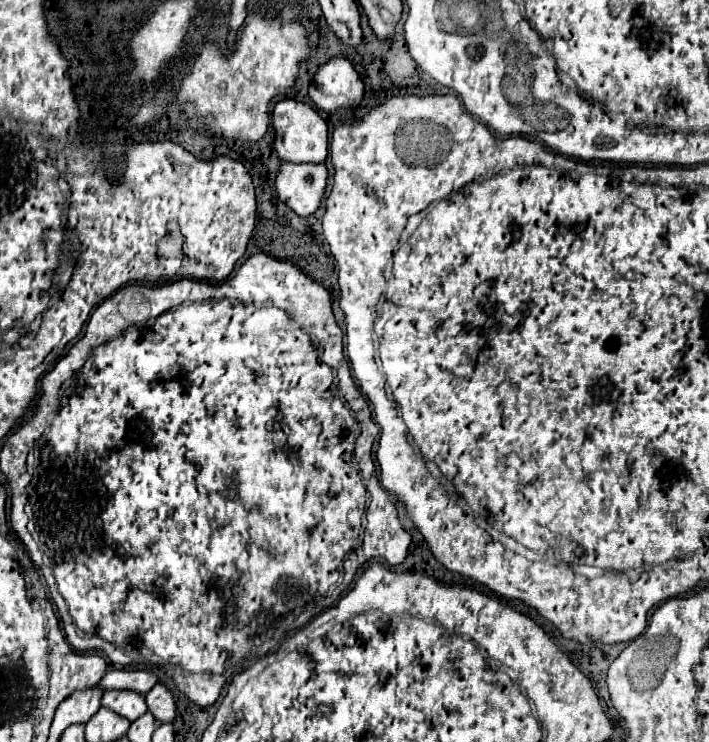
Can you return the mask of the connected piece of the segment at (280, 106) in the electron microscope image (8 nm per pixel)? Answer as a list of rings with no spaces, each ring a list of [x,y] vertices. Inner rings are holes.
[[[284,98],[276,102],[272,110],[272,130],[274,130],[274,152],[280,160],[286,162],[324,162],[328,150],[326,150],[326,140],[328,140],[328,128],[324,118],[316,110],[312,110],[308,104]]]

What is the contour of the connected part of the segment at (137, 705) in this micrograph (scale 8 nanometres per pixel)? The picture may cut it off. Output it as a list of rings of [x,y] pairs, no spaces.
[[[104,692],[102,706],[114,710],[128,720],[136,720],[148,710],[144,696],[138,696],[136,692]]]

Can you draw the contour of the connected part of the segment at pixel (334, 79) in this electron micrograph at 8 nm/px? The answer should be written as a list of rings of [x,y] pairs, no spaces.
[[[336,56],[318,66],[308,88],[308,96],[320,110],[332,114],[338,108],[358,104],[364,96],[364,84],[352,64],[346,58]]]

